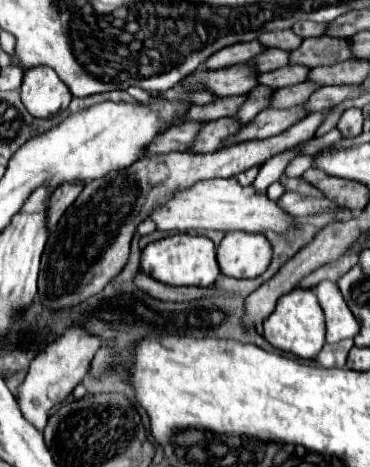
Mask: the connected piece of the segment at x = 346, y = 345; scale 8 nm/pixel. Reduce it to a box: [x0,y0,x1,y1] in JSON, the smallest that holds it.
[316,340,354,368]

